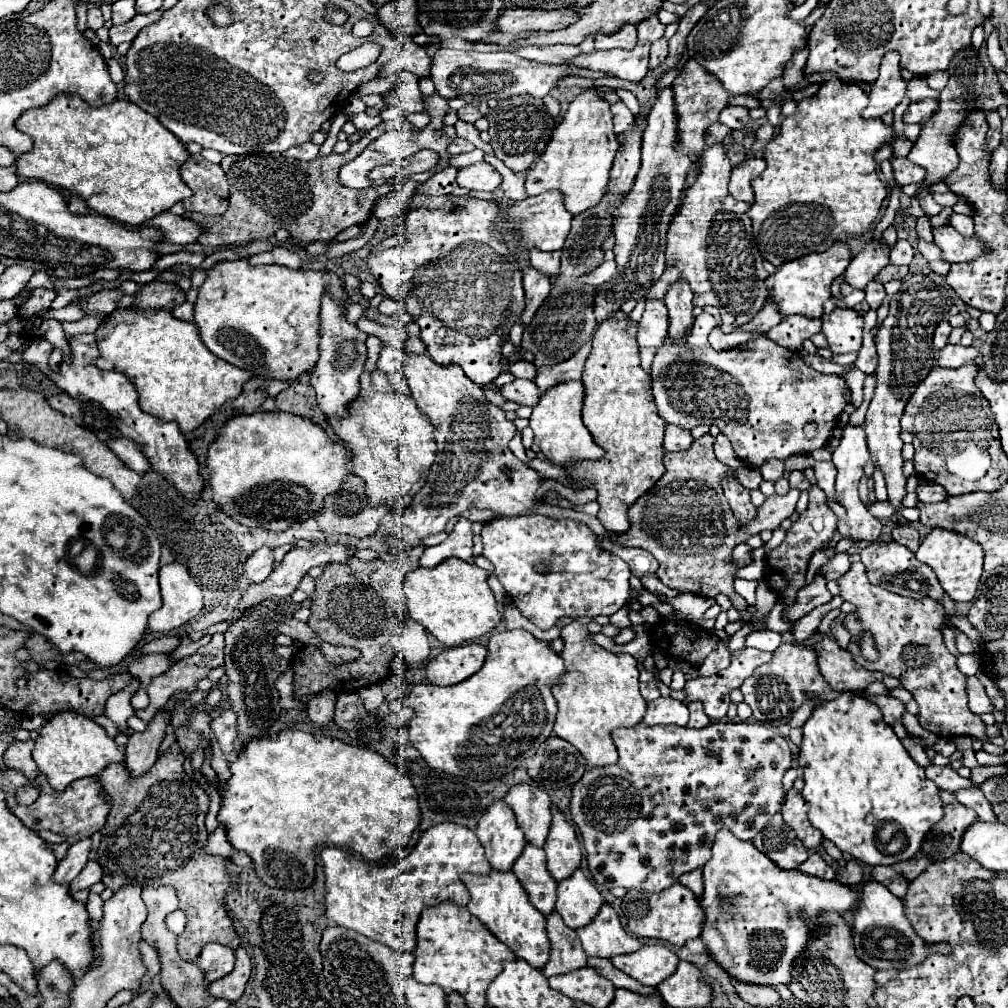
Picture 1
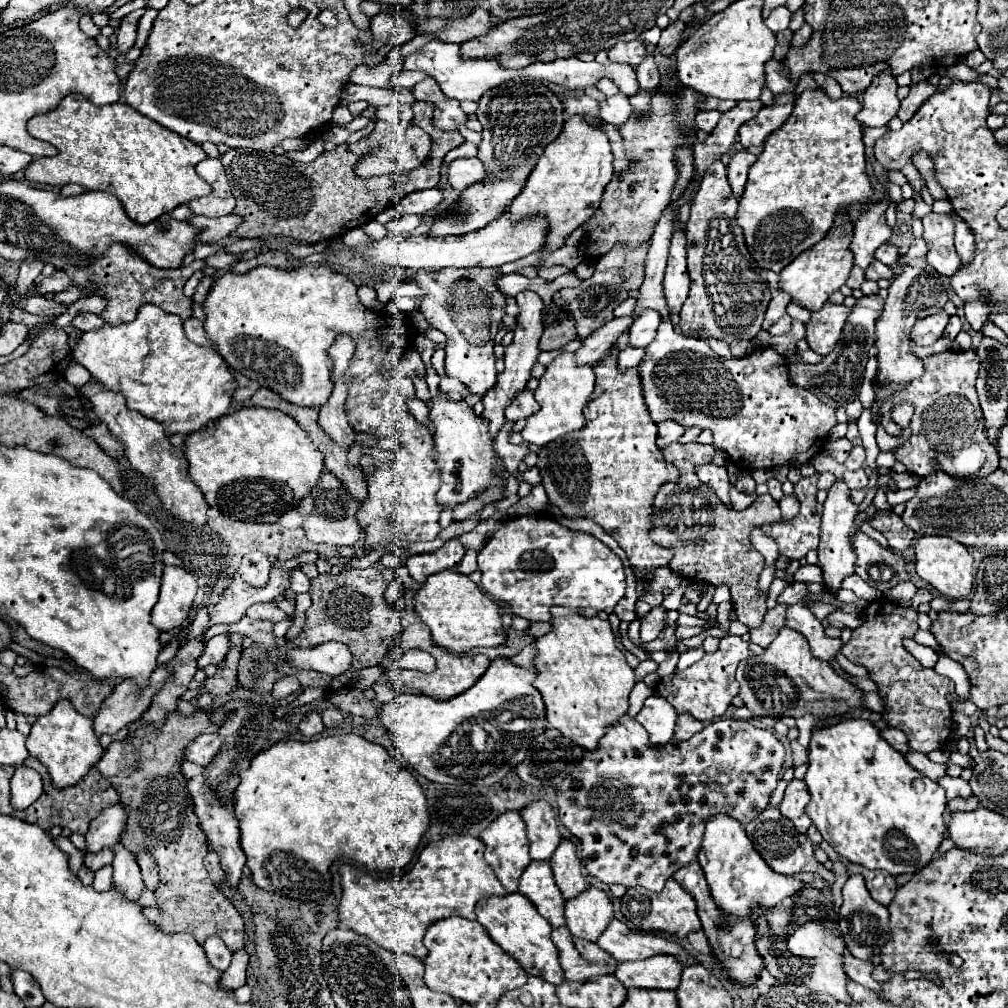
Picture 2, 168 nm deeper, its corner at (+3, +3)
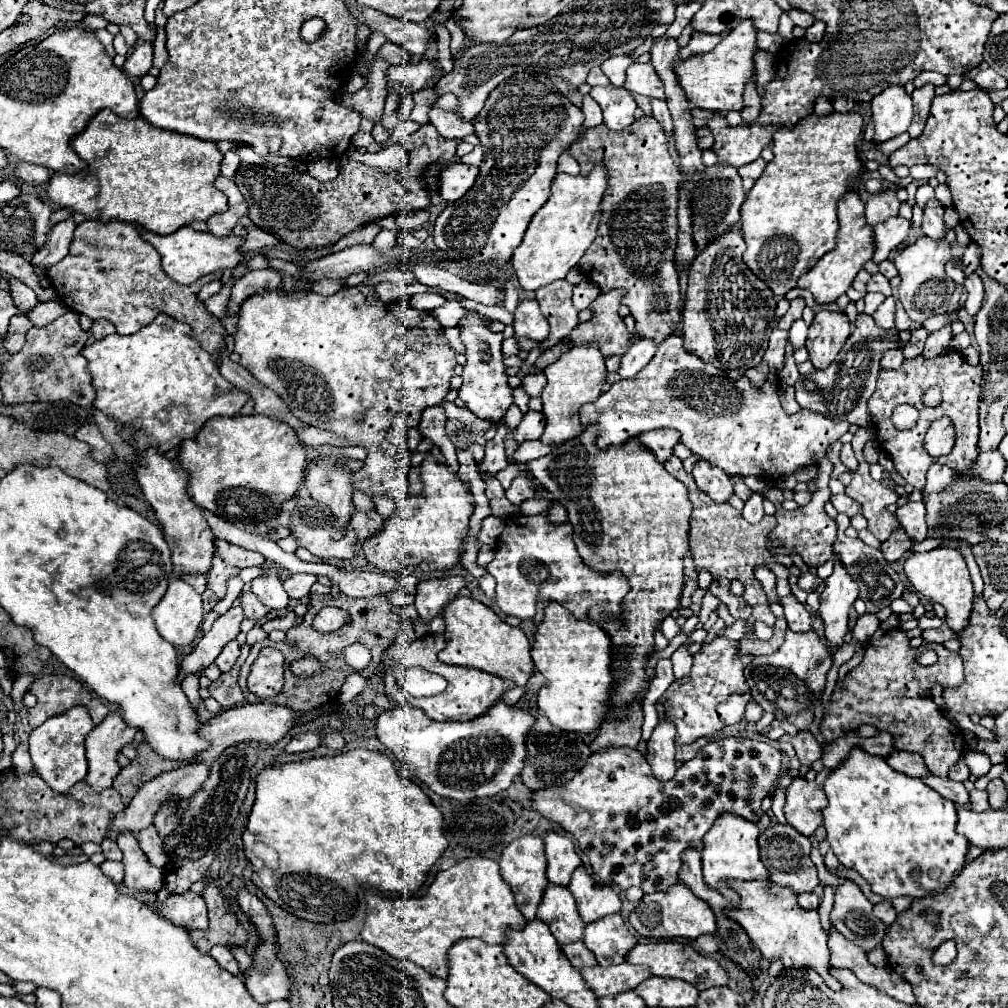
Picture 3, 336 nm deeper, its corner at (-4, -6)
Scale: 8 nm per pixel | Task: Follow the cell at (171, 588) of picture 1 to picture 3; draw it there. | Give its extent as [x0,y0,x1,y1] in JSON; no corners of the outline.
[153,580,203,646]

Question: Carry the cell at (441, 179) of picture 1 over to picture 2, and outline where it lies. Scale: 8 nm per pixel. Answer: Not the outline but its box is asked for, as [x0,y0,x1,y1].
[398,187,442,213]

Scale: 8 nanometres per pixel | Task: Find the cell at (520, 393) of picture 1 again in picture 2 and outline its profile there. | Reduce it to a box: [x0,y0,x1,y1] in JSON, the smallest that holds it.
[504,389,540,421]

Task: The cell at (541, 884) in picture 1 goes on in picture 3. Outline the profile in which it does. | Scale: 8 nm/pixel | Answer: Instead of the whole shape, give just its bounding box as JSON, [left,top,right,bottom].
[537,884,585,946]

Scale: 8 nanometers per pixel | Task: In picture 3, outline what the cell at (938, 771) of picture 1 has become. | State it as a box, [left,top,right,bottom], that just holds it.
[887,750,929,778]

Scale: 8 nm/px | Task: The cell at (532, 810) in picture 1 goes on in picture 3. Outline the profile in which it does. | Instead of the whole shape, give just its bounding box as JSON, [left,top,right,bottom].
[543,832,583,886]

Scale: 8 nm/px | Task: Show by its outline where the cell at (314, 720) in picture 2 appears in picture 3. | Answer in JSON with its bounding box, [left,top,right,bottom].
[285,732,319,754]

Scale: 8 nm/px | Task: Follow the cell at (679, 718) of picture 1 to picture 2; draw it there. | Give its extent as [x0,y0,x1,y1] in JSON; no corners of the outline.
[634,695,678,745]

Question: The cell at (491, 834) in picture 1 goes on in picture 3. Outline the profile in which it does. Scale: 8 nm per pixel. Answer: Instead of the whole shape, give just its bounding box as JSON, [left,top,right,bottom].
[499,836,549,920]

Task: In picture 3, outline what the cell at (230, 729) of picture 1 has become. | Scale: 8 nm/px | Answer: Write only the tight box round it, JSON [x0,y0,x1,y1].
[109,762,209,840]

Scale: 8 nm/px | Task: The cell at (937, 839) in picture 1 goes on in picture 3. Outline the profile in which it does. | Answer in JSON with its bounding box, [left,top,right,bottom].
[971,790,989,812]

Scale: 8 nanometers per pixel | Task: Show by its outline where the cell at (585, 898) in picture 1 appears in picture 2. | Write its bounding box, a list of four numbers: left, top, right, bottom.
[564,885,612,941]

